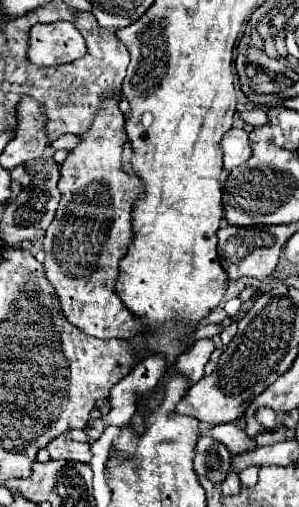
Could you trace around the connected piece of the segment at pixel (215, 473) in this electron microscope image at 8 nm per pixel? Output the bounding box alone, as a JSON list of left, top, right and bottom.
[194,438,232,484]

